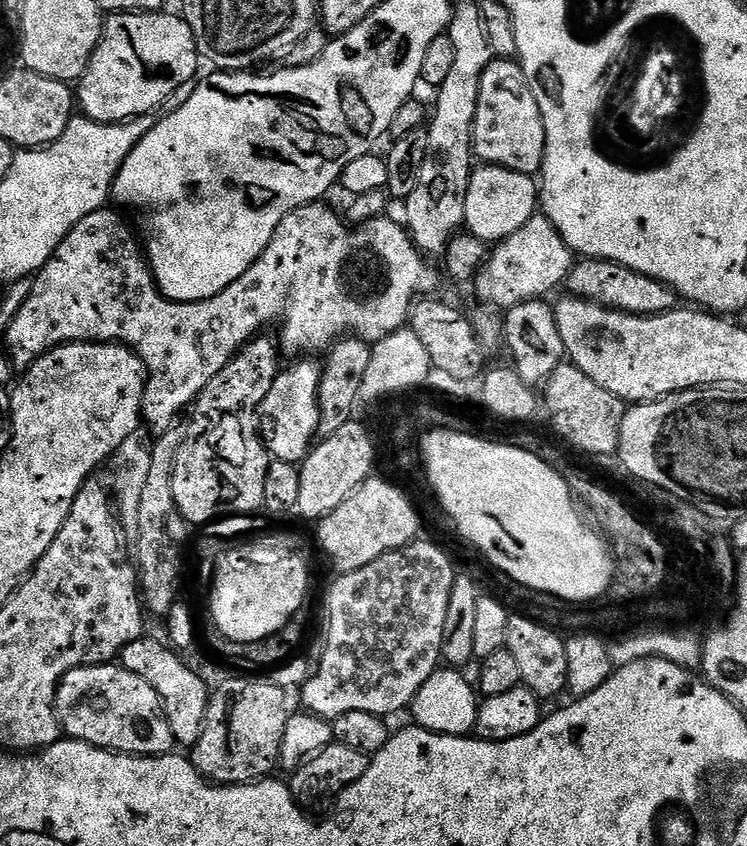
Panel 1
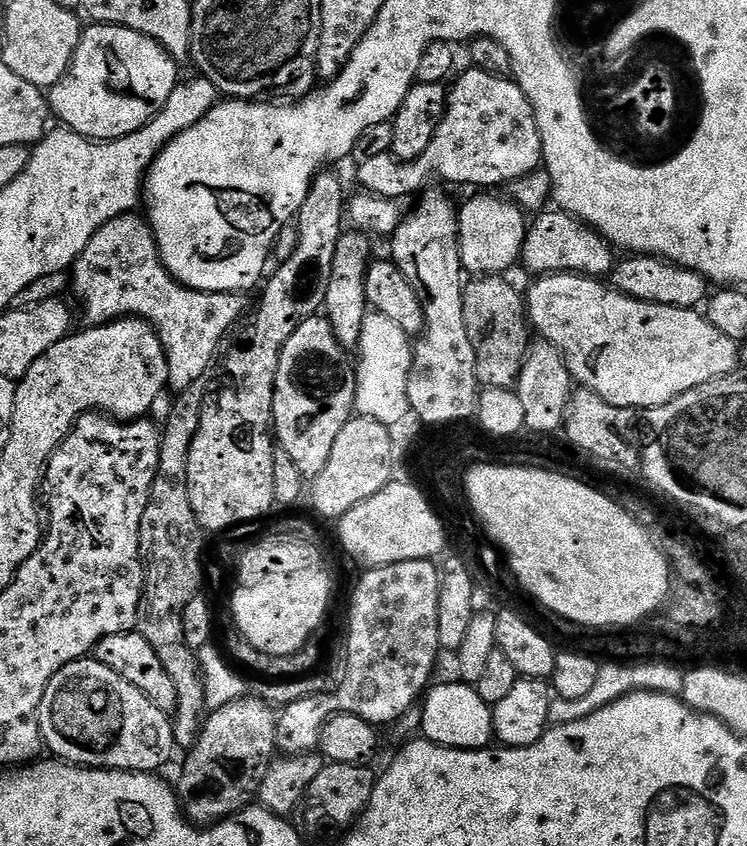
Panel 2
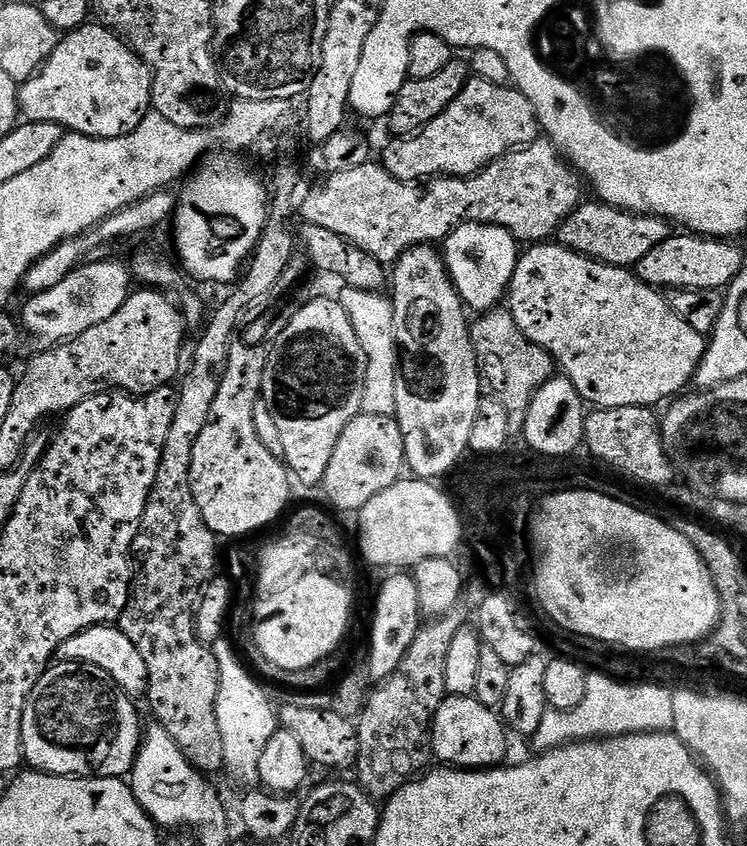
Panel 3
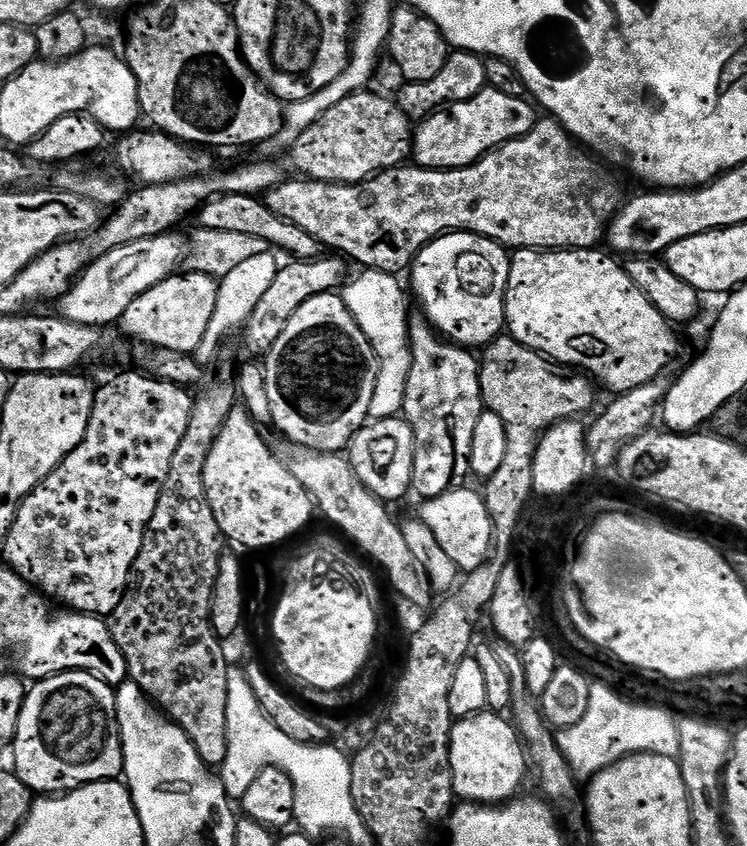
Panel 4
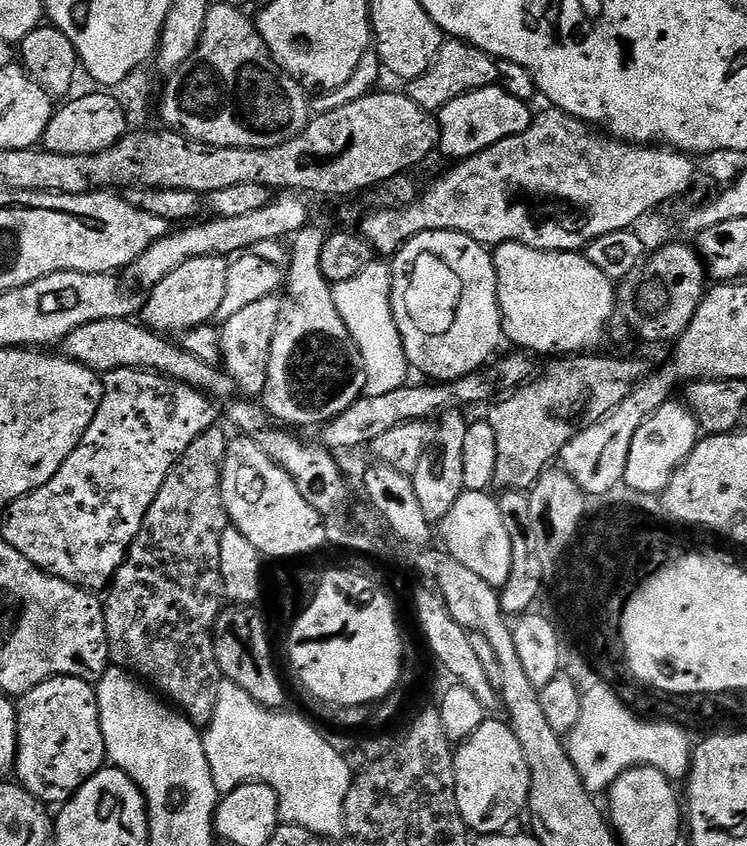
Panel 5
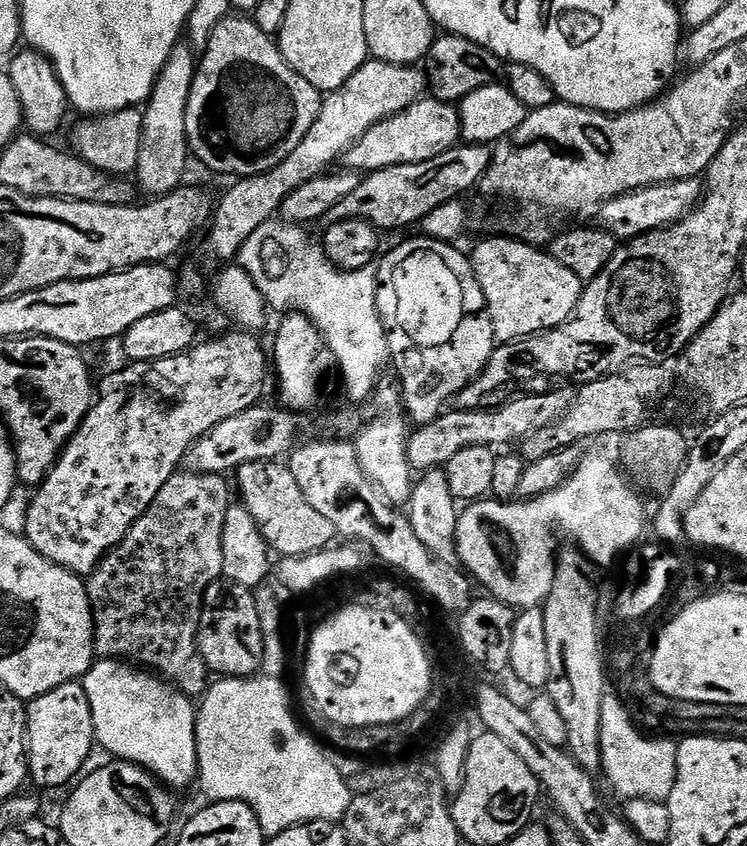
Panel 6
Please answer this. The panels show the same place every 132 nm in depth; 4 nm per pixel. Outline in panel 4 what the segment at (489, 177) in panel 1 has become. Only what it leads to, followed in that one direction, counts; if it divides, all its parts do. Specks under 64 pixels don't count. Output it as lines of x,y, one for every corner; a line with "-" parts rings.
445,232
430,241
412,261
410,292
420,299
420,304
424,307
421,308
423,316
444,339
459,344
461,348
480,350
505,331
504,295
508,289
511,265
509,249
503,244
495,244
493,240
476,236
472,232

